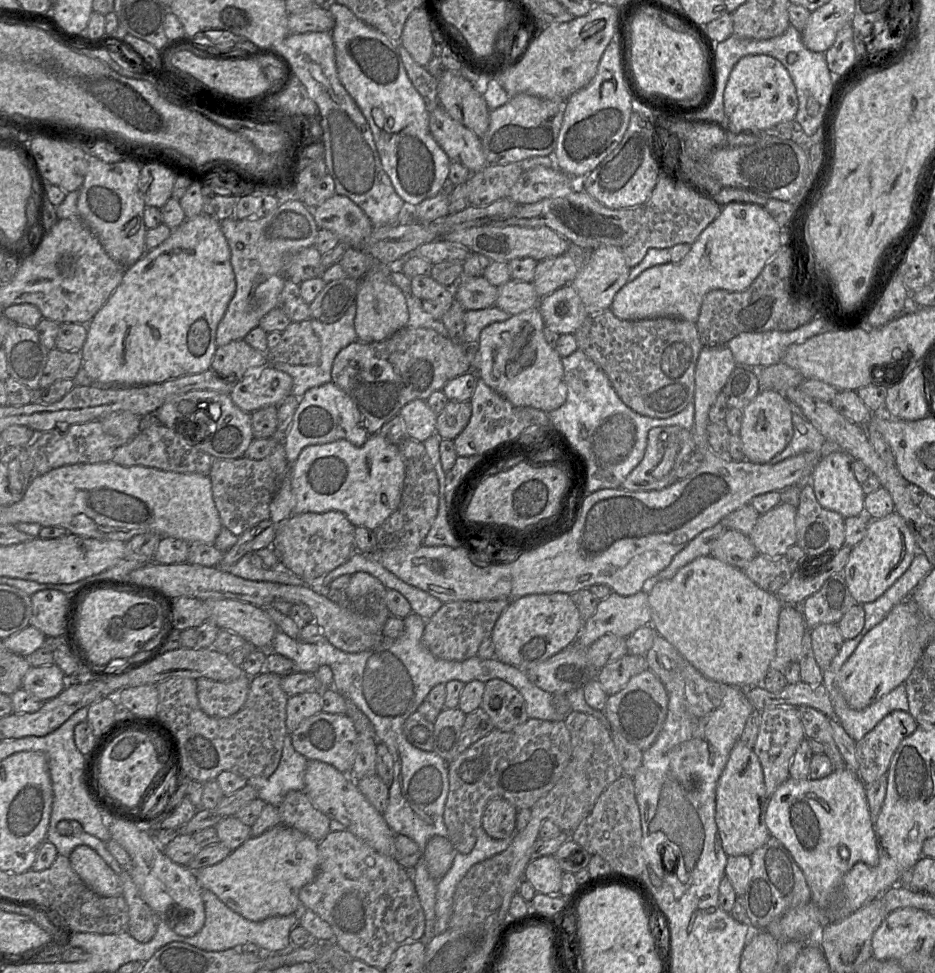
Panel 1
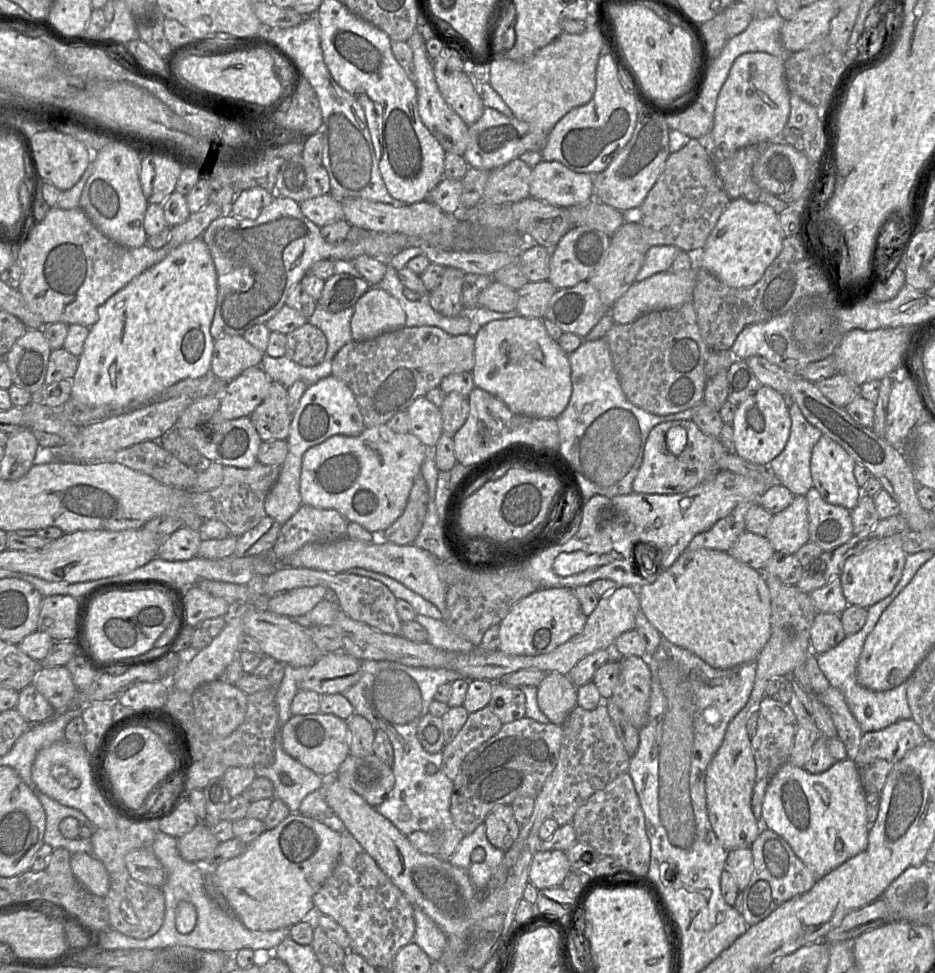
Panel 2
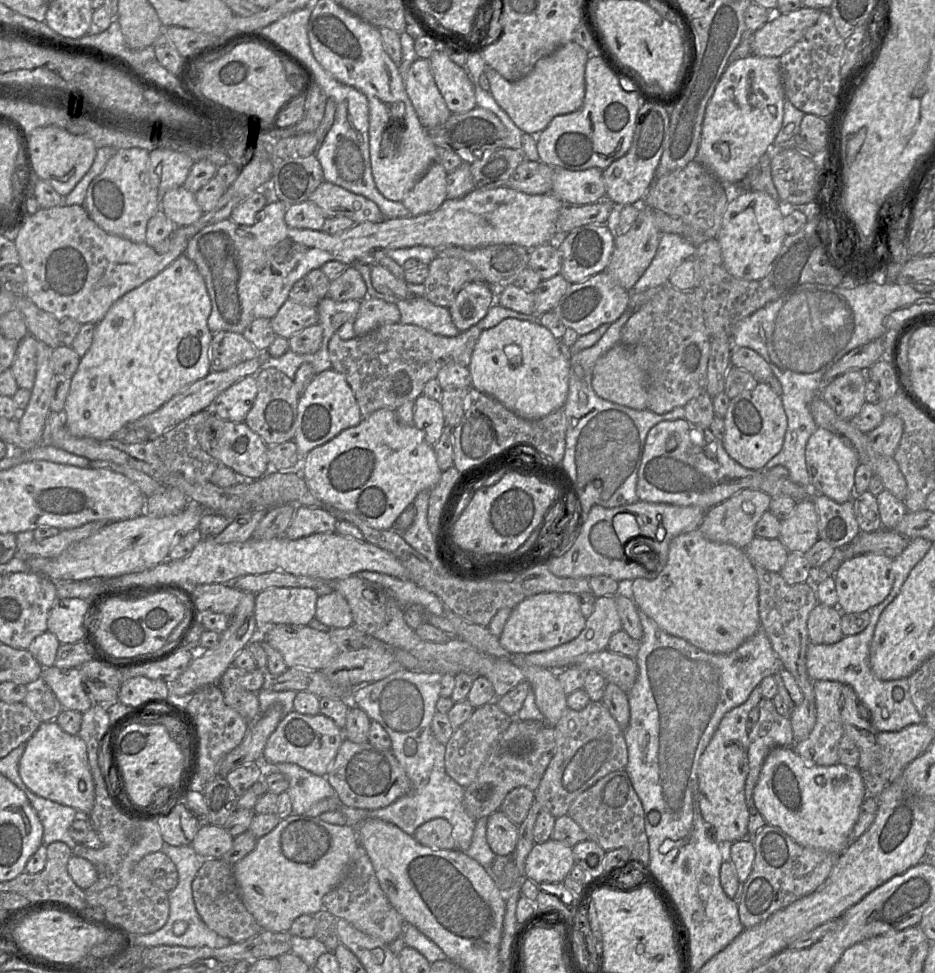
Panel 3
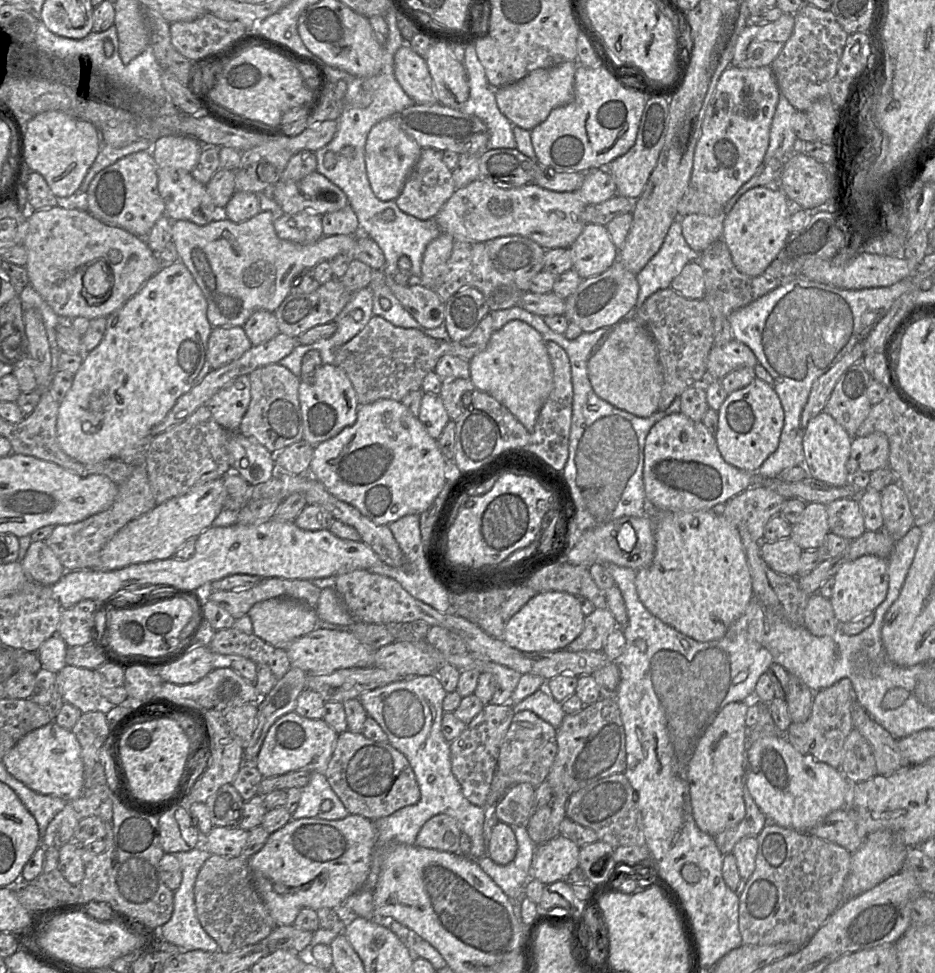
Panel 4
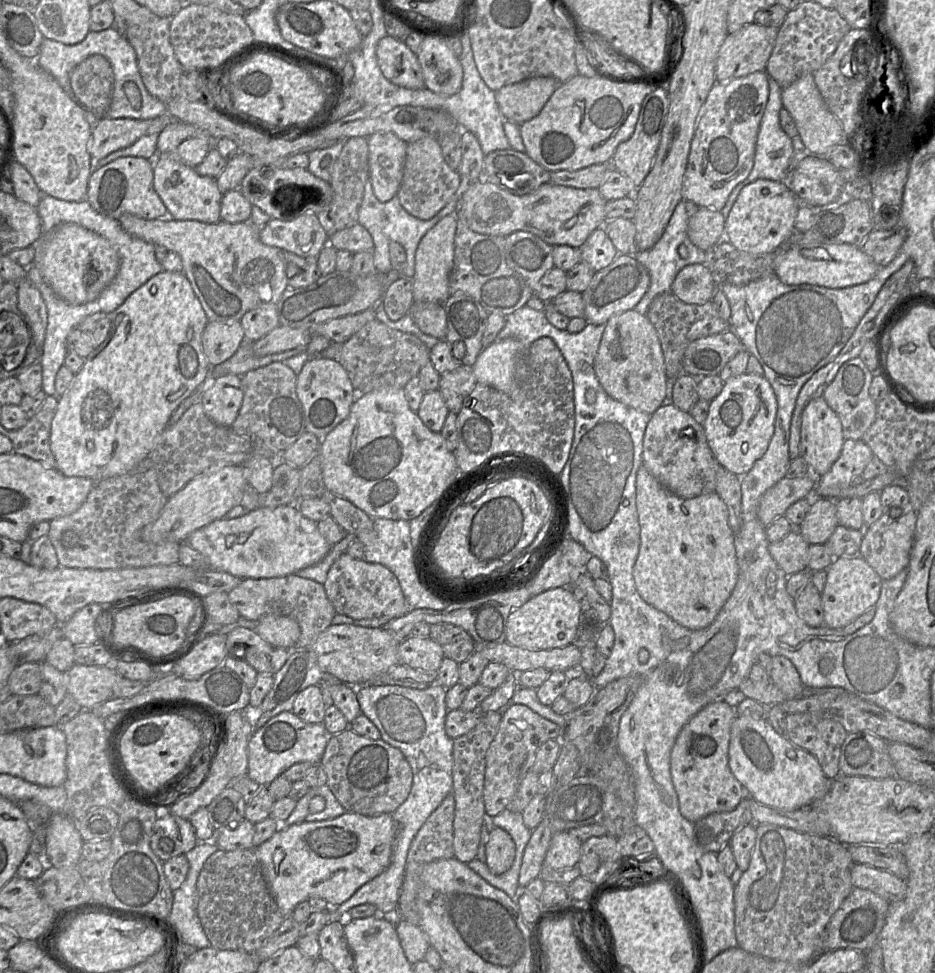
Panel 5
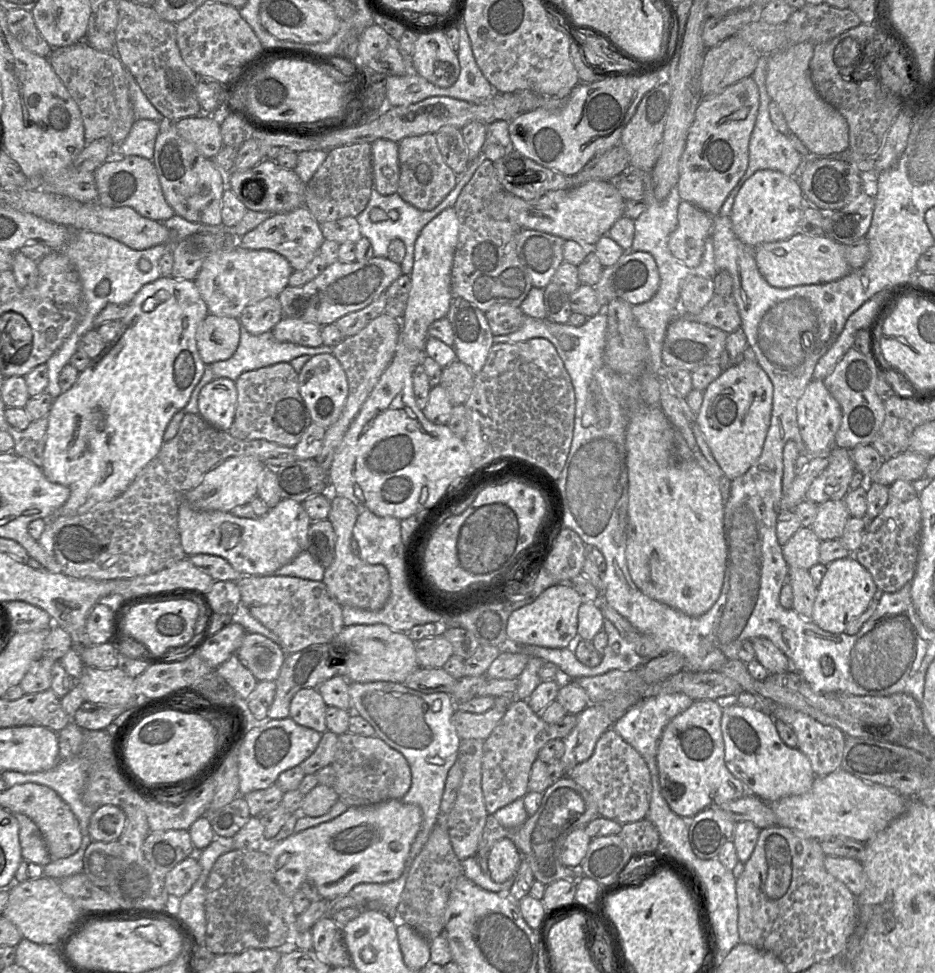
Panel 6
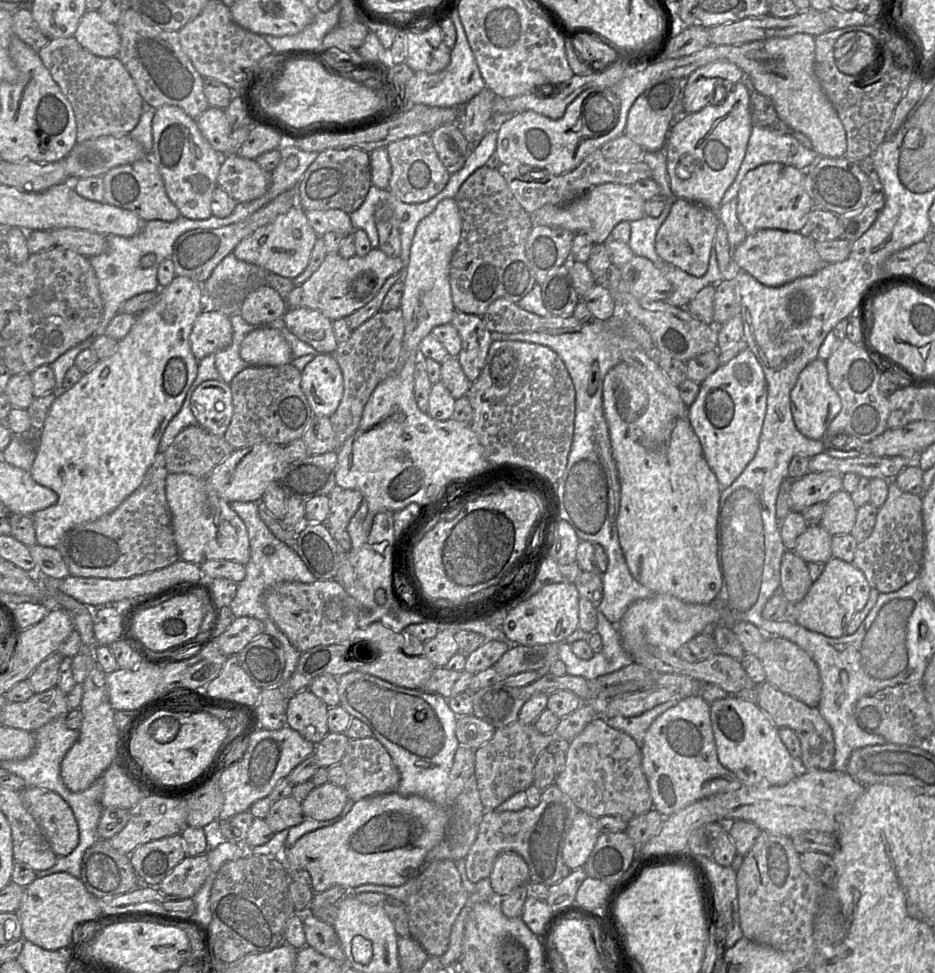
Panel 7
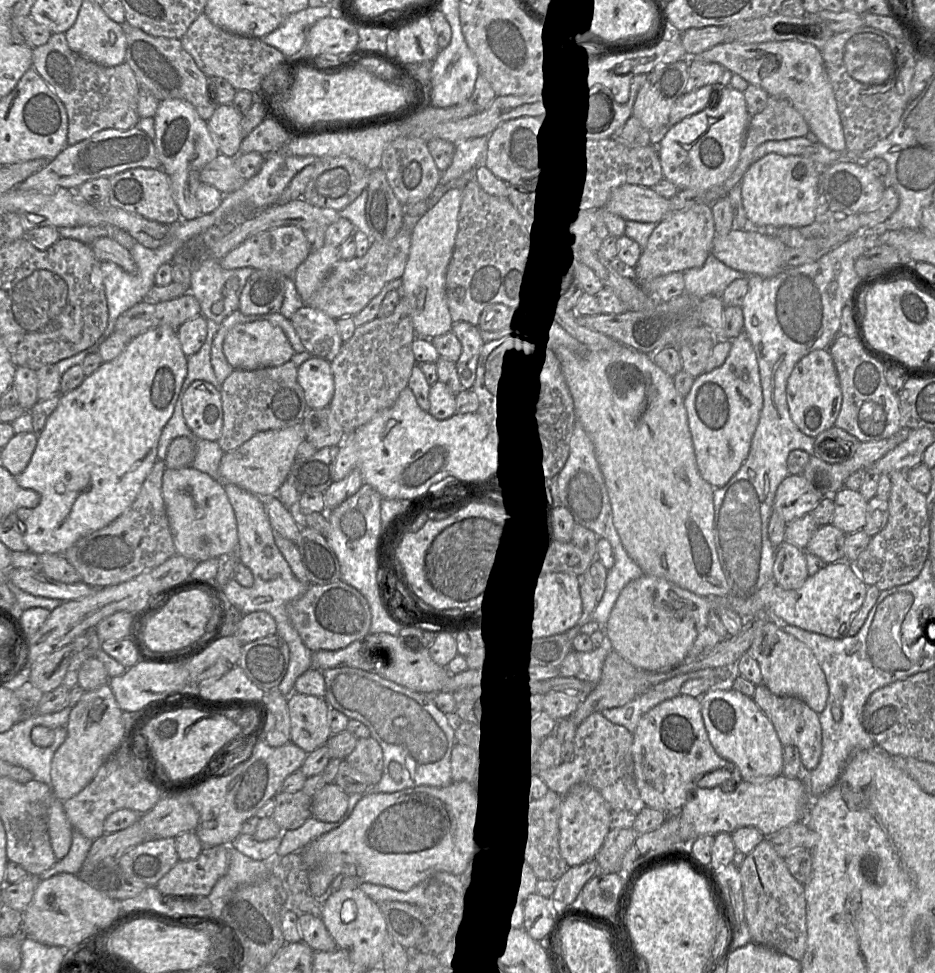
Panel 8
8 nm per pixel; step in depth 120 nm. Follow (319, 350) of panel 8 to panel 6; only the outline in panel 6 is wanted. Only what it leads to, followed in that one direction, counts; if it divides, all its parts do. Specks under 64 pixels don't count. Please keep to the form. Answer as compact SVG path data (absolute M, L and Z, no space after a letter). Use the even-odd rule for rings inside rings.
M282 317L271 330L279 342L290 342L301 346L319 347L323 345L321 326L295 318Z

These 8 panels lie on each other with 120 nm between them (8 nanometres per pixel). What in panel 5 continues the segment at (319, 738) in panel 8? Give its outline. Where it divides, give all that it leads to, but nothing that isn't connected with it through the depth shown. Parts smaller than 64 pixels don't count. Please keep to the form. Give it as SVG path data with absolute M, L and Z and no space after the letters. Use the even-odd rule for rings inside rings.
M325 685L309 686L296 697L292 712L301 720L318 724L324 722L325 710Z

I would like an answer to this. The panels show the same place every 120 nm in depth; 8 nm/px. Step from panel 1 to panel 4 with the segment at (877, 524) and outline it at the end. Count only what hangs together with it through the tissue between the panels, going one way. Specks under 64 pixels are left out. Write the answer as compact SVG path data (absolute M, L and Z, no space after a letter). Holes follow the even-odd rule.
M875 555L861 556L844 563L833 576L834 585L830 603L840 624L859 618L874 610L883 602L888 590L888 563Z

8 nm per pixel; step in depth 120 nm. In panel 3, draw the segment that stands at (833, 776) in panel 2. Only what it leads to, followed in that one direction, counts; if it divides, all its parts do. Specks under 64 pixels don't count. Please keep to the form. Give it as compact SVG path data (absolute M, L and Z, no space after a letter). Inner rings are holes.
M779 747L766 757L753 790L757 810L766 824L784 831L798 844L840 855L853 843L853 828L859 816L860 806L867 797L867 789L858 767L841 763L830 766L815 766L805 762L793 747Z

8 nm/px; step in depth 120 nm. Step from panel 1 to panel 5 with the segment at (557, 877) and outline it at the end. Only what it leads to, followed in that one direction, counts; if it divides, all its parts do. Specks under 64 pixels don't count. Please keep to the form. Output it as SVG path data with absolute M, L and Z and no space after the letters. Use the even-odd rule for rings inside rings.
M569 831L553 834L544 865L553 869L569 869L578 865L583 842Z

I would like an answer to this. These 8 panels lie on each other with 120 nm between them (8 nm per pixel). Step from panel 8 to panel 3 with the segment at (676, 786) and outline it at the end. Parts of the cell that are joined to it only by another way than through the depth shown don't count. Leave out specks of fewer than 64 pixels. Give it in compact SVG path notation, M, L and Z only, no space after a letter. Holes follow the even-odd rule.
M759 685L748 699L727 712L721 719L711 741L700 757L697 771L700 794L700 810L703 819L712 826L713 837L723 845L749 839L749 812L745 801L745 782L748 774L748 729L749 712L762 699Z

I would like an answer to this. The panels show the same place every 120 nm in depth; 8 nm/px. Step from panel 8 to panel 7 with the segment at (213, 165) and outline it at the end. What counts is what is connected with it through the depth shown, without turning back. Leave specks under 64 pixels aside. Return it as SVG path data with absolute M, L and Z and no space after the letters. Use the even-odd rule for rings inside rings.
M222 155L217 183L237 203L250 202L266 193L270 173L263 170L256 160Z

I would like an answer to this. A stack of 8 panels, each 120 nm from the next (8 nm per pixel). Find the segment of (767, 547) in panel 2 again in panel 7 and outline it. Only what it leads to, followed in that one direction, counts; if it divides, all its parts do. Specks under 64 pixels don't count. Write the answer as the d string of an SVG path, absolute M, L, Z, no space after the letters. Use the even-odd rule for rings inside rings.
M821 525L808 526L796 539L794 551L806 563L826 563L832 558L832 535Z

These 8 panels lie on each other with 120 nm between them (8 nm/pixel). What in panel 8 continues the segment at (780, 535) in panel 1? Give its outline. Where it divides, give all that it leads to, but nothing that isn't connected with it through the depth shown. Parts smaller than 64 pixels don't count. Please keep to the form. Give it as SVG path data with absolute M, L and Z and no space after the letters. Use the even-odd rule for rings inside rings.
M845 486L832 498L834 502L834 515L832 525L851 534L864 528L866 523L866 509L868 501L859 491L853 491Z

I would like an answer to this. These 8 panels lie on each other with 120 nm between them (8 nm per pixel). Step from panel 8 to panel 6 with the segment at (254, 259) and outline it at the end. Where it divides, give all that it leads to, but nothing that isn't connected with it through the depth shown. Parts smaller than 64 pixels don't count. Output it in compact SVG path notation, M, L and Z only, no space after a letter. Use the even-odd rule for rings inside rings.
M301 206L285 213L275 213L256 228L237 239L237 245L248 250L271 250L288 260L294 271L305 269L318 254L325 240L320 224L311 212Z

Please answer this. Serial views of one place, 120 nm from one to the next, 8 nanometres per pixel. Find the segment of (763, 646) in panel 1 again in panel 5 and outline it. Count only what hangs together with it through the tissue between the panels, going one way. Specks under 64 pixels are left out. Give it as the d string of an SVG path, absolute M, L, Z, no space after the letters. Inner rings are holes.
M642 465L636 477L636 506L640 524L640 548L633 568L636 588L649 605L690 630L710 626L730 597L738 580L735 533L728 522L728 509L716 492L682 498L662 486Z

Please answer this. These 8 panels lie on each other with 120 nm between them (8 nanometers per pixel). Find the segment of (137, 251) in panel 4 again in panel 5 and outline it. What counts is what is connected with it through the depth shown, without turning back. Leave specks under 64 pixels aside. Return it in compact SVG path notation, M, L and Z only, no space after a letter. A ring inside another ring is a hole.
M74 223L57 225L47 233L43 233L32 246L35 257L30 266L35 266L53 291L70 304L84 304L96 299L113 281L120 266L116 246L105 237Z

